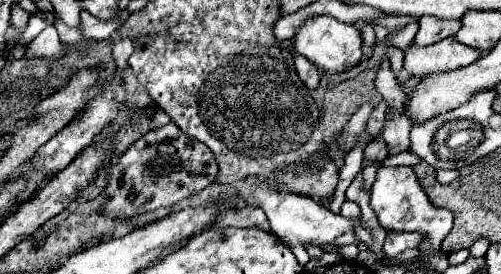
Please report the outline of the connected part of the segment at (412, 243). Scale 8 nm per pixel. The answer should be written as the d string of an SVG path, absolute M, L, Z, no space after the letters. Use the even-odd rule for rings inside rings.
M389 231L383 251L387 257L395 257L405 249L415 249L421 243L421 235L419 233L407 233L407 231Z

